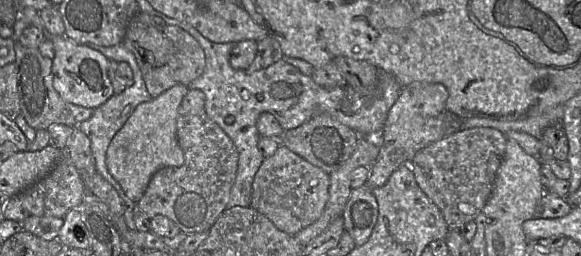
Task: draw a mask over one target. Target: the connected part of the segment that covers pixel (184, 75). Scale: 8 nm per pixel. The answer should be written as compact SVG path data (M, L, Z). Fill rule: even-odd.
M175 25L163 30L175 48L175 54L165 65L143 74L146 88L156 98L177 84L189 85L199 78L206 66L205 53L198 41Z

